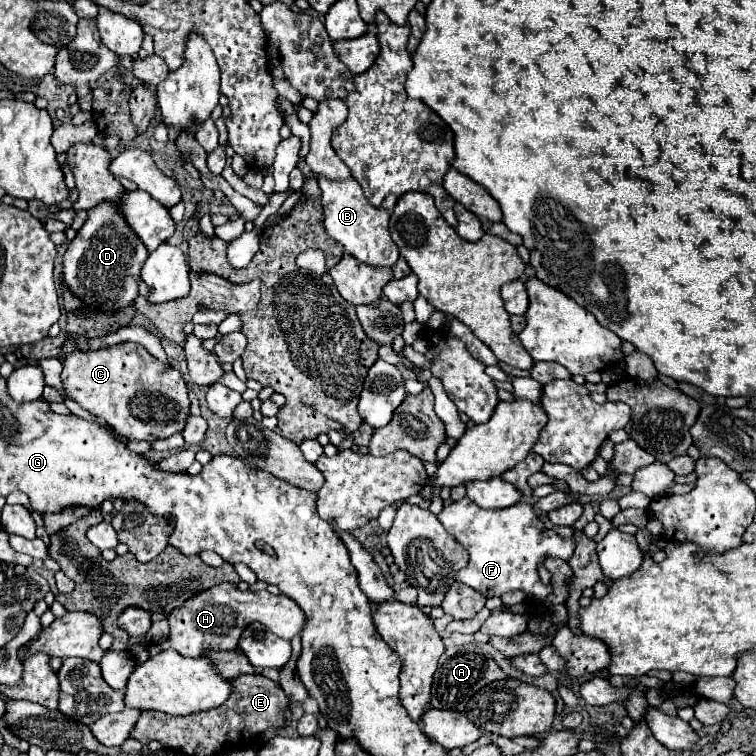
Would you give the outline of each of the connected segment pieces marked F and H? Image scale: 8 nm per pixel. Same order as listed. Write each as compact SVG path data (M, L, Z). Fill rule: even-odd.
M465 497L445 505L439 521L443 523L445 531L453 535L469 553L469 565L459 571L457 581L481 591L487 597L523 591L533 609L541 613L547 611L547 597L553 593L553 587L541 583L539 563L549 555L565 561L571 559L575 550L573 537L559 537L553 529L547 529L527 503L517 503L501 511L489 511Z
M221 583L213 589L201 591L193 599L187 599L177 611L173 611L169 617L171 633L161 643L147 643L149 657L157 655L165 649L175 649L185 657L199 657L207 651L231 651L237 647L237 641L241 637L241 631L249 625L249 621L261 621L265 627L269 627L275 635L281 639L291 641L295 635L301 635L305 627L305 613L301 607L287 595L271 595L267 589L253 593L253 591L241 591L233 583Z

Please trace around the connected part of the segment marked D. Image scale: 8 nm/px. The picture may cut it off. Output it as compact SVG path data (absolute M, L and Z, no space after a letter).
M101 203L101 207L89 211L85 225L63 255L63 283L83 303L117 313L133 305L139 295L139 273L149 253L113 207L113 203Z

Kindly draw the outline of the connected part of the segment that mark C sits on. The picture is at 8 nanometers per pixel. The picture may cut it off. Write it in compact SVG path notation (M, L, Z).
M119 343L101 351L75 351L63 361L63 389L85 411L107 423L119 437L157 441L185 427L187 385L177 369L165 367L145 347Z

